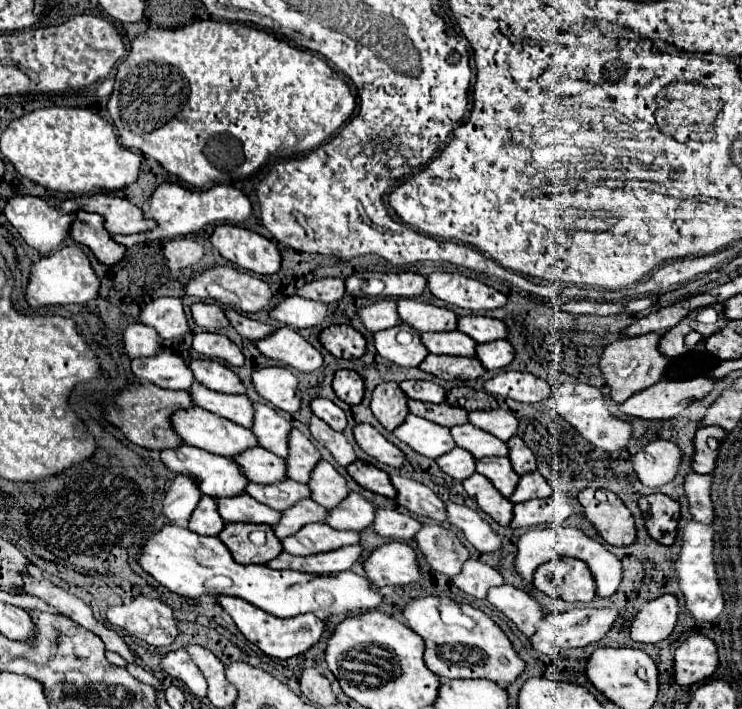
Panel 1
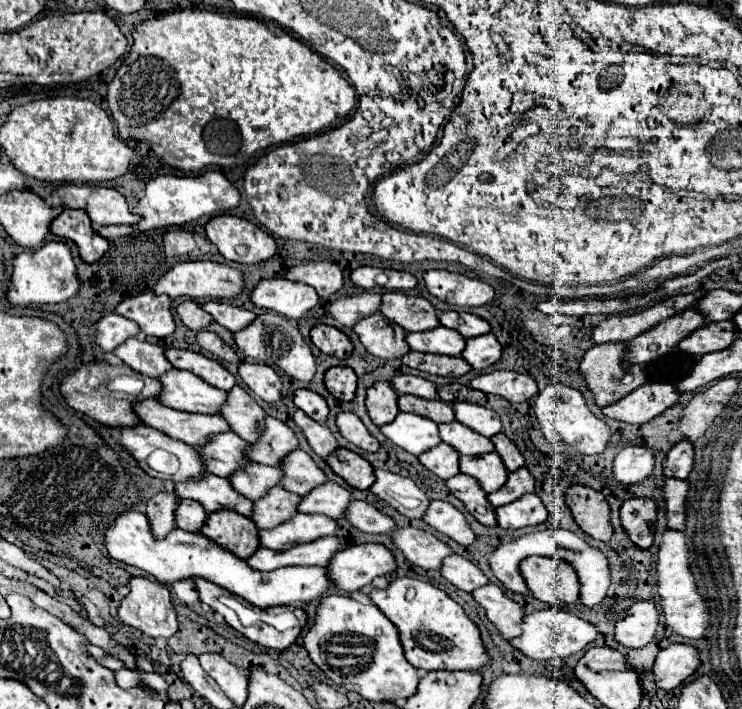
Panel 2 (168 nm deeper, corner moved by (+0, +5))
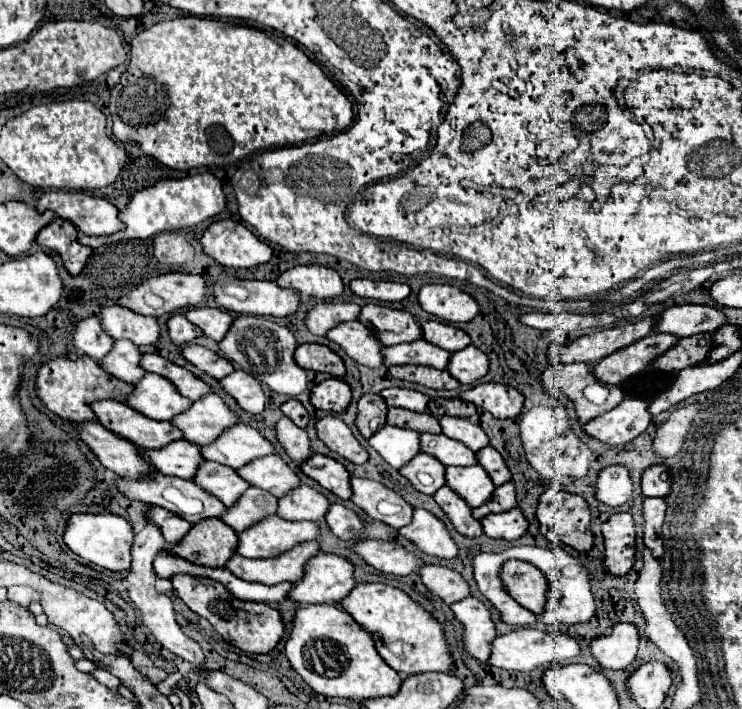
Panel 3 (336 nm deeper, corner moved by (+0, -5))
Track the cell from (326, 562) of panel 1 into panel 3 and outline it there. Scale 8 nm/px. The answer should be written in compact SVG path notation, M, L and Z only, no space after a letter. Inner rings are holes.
M303 541L297 543L293 549L269 559L245 559L235 553L231 555L233 559L229 559L225 567L245 581L267 583L267 585L277 585L283 581L293 583L301 579L305 561L317 553L319 553L317 541Z

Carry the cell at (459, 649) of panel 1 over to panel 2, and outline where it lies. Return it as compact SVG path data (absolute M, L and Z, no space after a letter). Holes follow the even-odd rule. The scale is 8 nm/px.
M399 577L385 591L373 589L369 595L399 629L405 657L413 667L421 671L481 671L489 665L489 651L485 649L479 627L445 591L419 579Z

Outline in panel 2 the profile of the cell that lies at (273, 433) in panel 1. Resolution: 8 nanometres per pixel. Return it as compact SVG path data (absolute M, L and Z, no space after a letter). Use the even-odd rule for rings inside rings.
M239 385L229 391L229 401L225 409L221 409L221 415L225 417L225 421L229 421L231 431L235 431L247 443L257 443L261 439L267 413Z

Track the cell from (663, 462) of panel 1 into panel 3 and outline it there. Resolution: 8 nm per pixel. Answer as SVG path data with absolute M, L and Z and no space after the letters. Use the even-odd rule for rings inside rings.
M609 465L599 471L597 485L595 485L595 499L607 507L621 507L631 497L633 483L629 471L621 465Z

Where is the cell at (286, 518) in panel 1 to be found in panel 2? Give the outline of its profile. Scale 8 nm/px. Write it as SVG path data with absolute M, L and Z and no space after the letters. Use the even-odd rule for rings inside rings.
M277 485L277 489L271 489L261 501L255 501L255 513L251 519L259 529L273 529L297 515L301 501L301 495Z

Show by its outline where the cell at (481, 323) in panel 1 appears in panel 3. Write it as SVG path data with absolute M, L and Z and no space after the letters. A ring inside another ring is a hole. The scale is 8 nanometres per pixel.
M425 321L425 323L421 323L421 331L423 331L425 341L429 341L449 353L459 351L469 345L469 335L465 335L461 329L447 325L447 323Z

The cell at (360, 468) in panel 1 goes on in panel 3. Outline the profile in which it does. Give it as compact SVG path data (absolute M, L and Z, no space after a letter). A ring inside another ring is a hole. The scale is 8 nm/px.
M311 455L305 463L301 463L301 471L307 477L315 479L327 491L335 493L339 499L349 499L351 497L349 473L335 459L325 457L325 455Z

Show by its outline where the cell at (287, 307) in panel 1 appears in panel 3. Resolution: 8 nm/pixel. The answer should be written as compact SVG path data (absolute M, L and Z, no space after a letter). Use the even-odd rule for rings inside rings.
M219 281L213 283L213 297L217 305L227 311L241 315L271 315L271 317L287 317L297 311L299 299L295 291L283 291L273 281L241 281L241 285L249 291L245 301L239 301L233 295L221 291Z

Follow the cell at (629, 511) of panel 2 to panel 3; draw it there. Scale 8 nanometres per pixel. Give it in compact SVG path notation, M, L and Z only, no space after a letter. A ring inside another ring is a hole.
M625 511L615 513L601 525L601 533L605 539L605 561L603 569L613 575L621 577L629 573L635 563L635 523L633 517Z

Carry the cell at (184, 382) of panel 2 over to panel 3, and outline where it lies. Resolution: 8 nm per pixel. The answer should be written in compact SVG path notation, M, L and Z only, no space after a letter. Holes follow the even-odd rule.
M145 373L143 379L133 383L133 391L125 399L125 405L155 421L169 421L173 415L185 411L189 403L189 399L173 391L173 383L153 373Z

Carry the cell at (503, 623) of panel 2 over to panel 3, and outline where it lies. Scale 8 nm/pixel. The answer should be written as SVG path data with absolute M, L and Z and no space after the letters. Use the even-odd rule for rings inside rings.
M465 597L451 605L455 619L463 625L463 649L467 655L485 663L489 659L489 643L495 639L491 613L475 597Z

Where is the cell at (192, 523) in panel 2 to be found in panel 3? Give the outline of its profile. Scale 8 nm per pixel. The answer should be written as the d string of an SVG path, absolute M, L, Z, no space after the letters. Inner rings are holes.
M149 507L145 515L147 515L149 523L159 527L159 531L163 533L163 537L165 537L165 541L169 545L175 545L191 529L191 525L185 523L179 515L173 515L173 513L169 513L169 511L161 509L161 507Z

